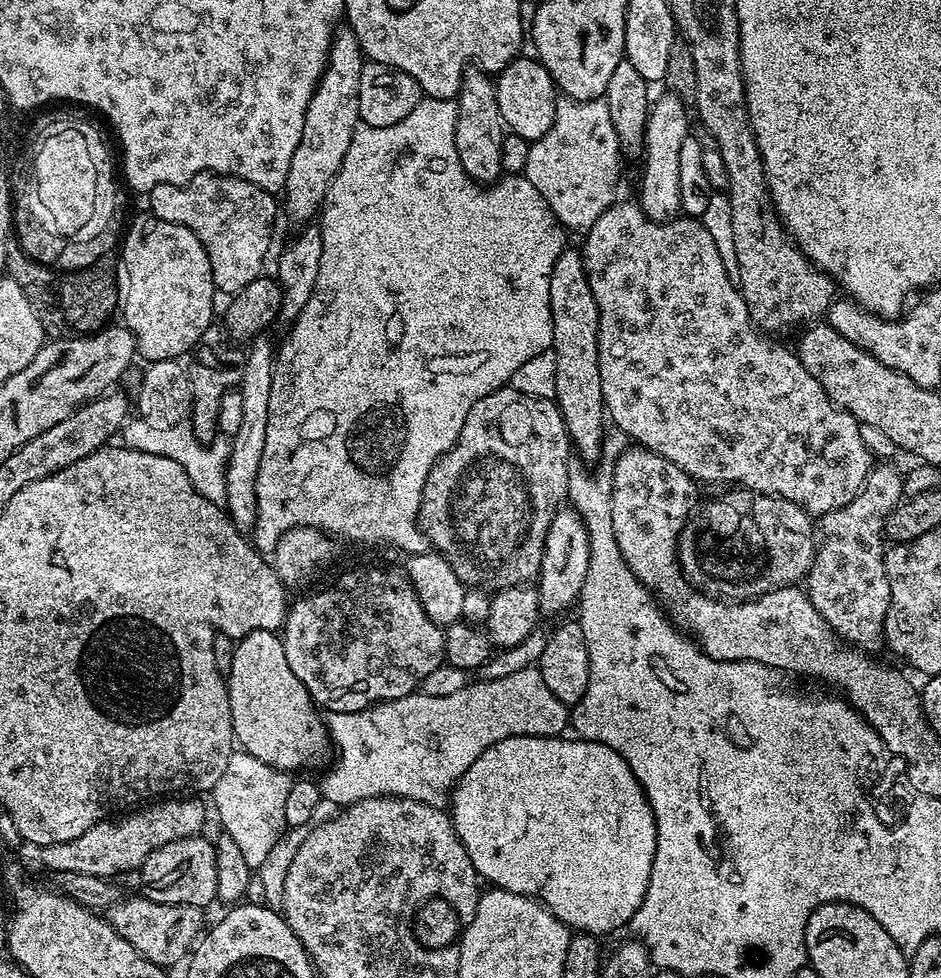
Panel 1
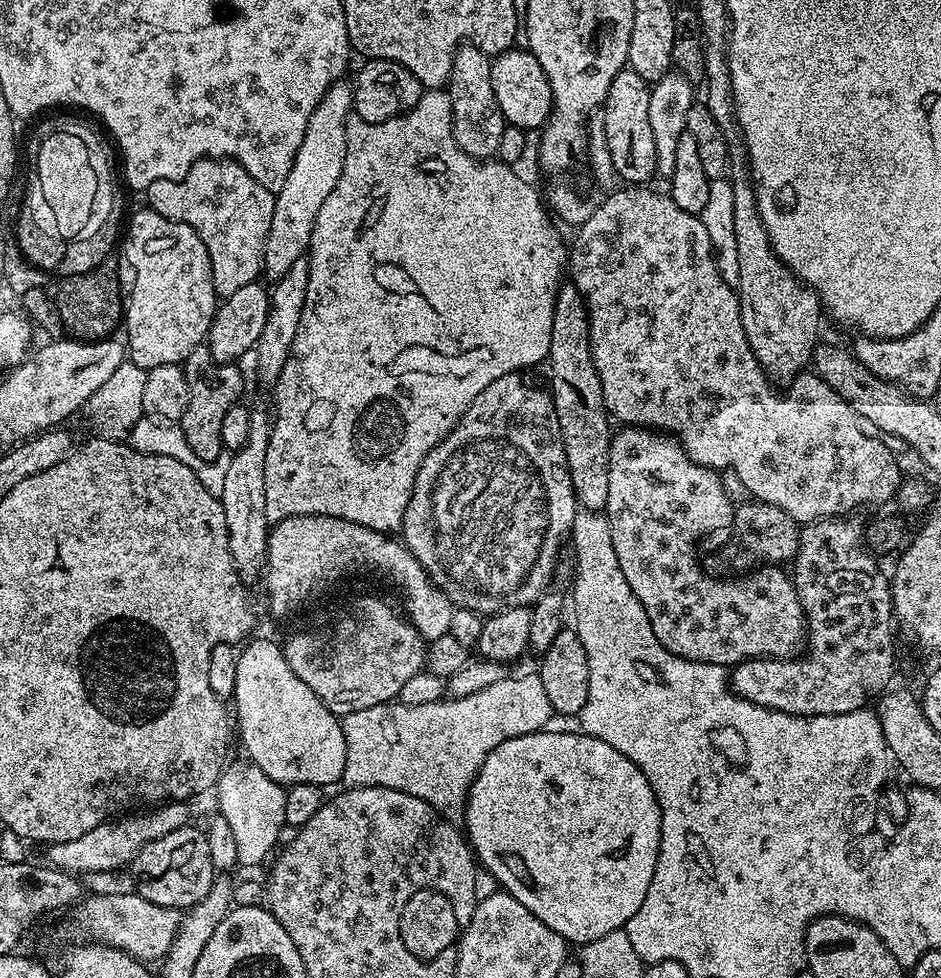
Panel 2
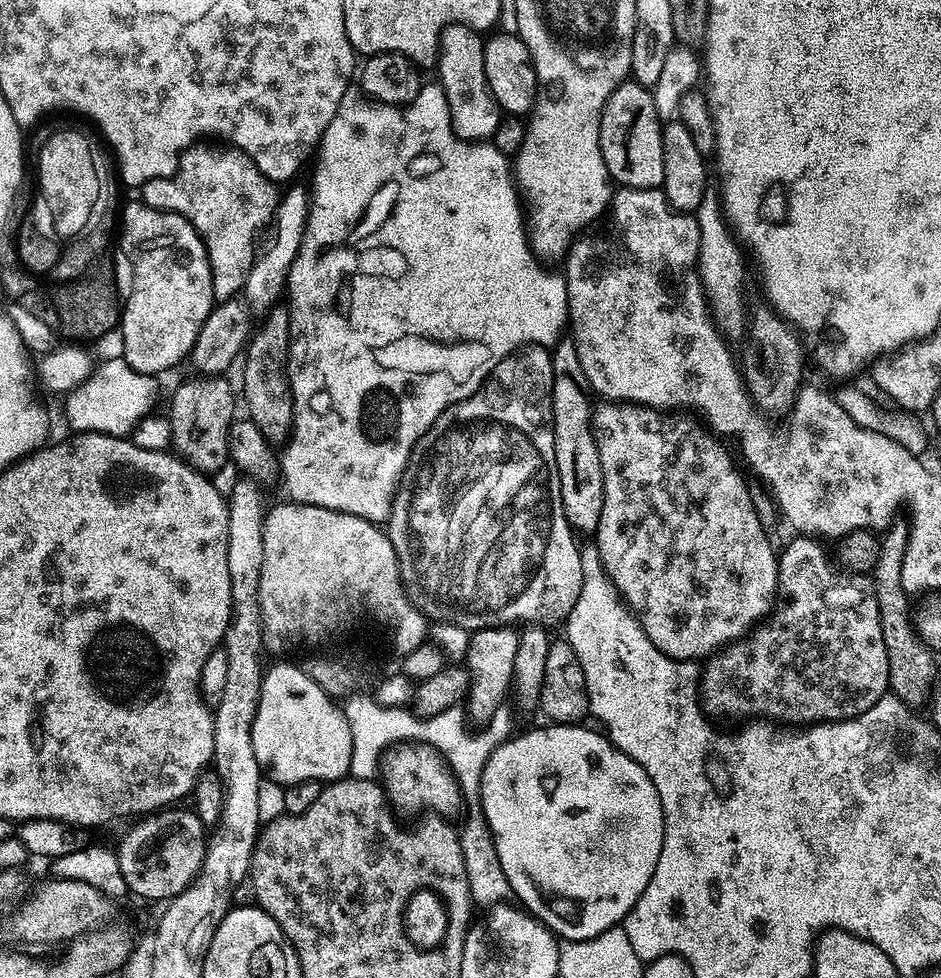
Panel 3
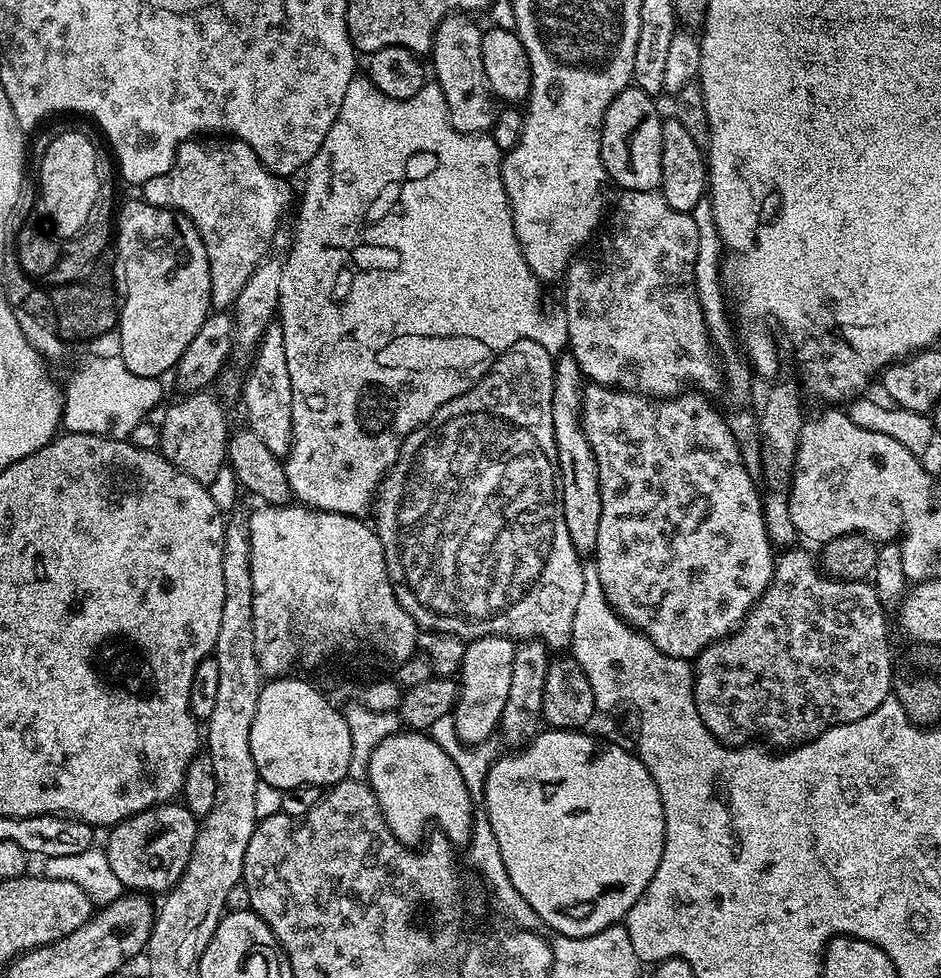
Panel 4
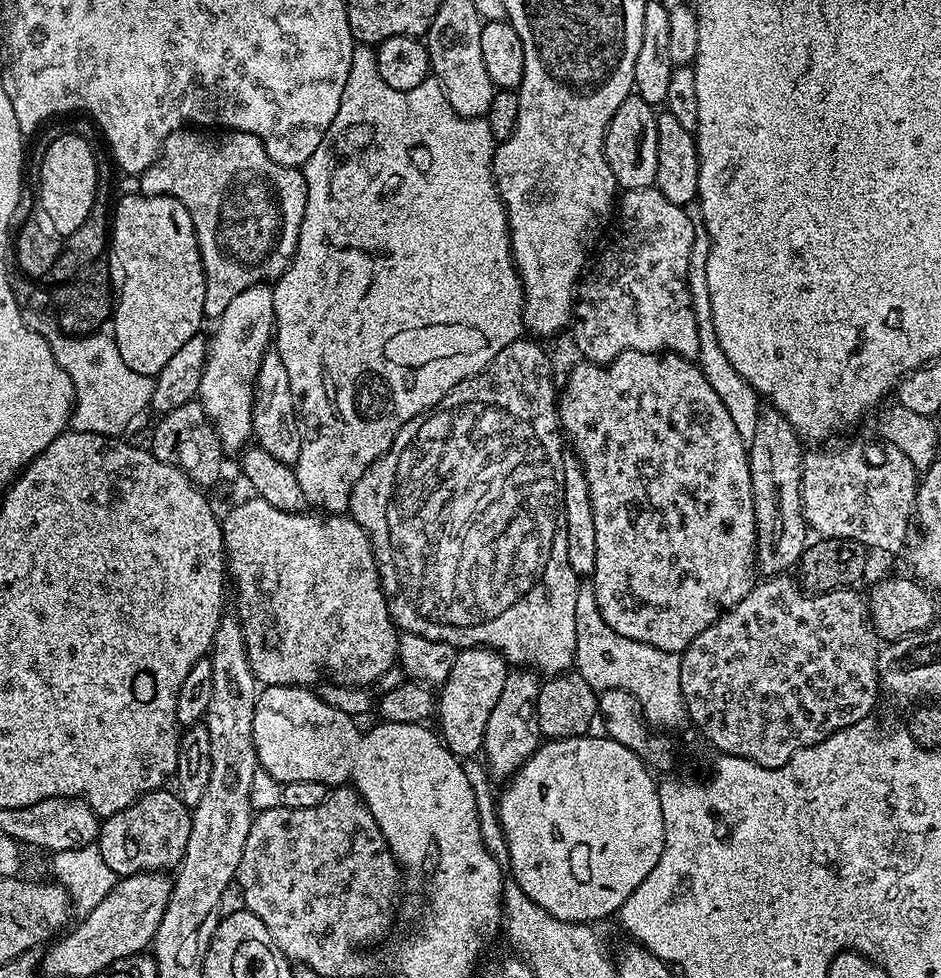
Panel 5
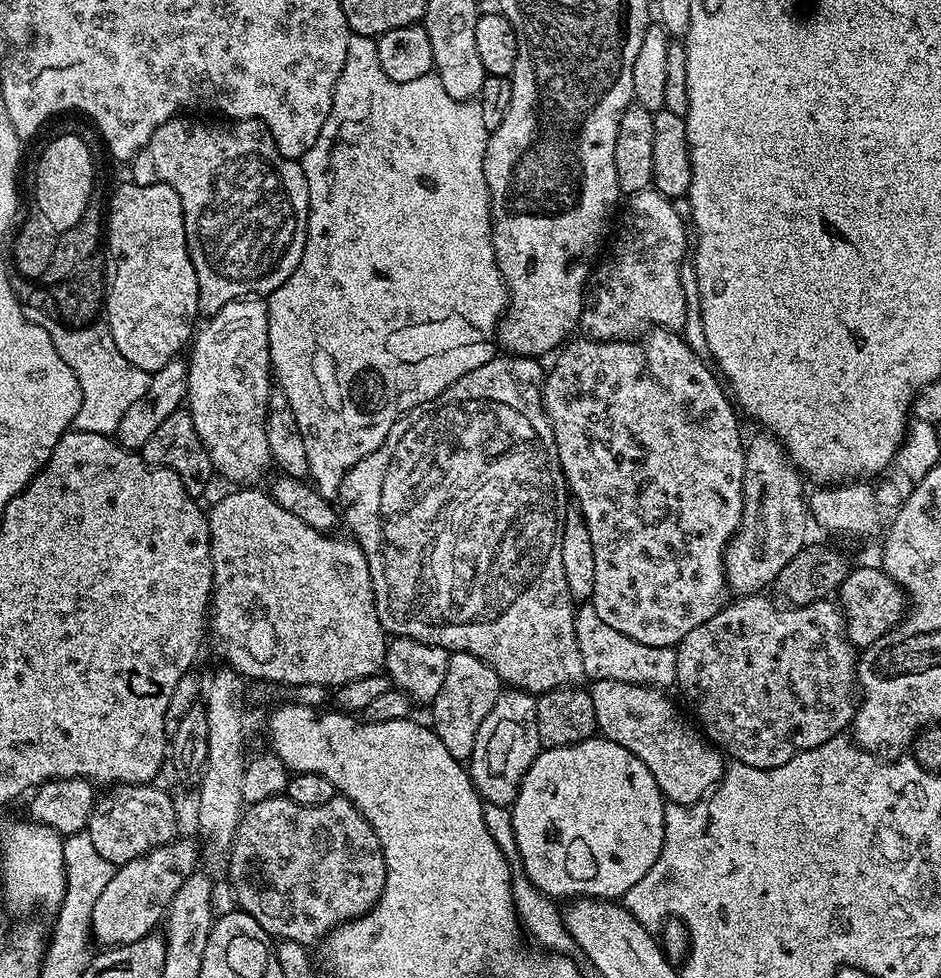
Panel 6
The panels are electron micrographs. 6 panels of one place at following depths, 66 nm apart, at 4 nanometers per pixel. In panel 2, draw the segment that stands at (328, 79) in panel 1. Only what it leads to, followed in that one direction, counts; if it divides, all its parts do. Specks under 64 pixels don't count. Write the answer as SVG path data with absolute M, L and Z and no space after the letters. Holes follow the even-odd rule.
M344 83L332 84L330 90L326 90L322 102L318 102L314 114L310 114L302 146L298 146L298 154L294 154L294 166L290 166L290 174L286 174L282 190L274 194L274 214L270 218L270 230L264 243L262 276L265 281L281 280L294 262L305 257L308 243L314 234L318 210L322 210L322 202L326 202L326 197L330 195L330 190L334 190L342 174L346 158L346 126L353 111L352 84Z

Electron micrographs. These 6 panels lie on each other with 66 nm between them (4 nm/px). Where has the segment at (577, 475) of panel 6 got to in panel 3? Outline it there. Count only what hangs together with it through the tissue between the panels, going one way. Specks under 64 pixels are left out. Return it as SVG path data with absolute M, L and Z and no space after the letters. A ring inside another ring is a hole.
M604 402L595 409L592 416L592 425L596 430L596 441L598 442L598 456L602 458L602 474L604 475L604 501L602 502L602 518L599 526L596 527L594 533L594 542L597 549L600 551L600 557L604 562L604 568L608 571L608 576L611 577L616 589L620 592L620 597L633 612L636 613L636 618L639 620L642 630L646 630L646 634L650 638L650 642L654 642L654 646L658 646L658 650L662 650L662 654L666 654L675 660L687 660L689 662L700 662L705 658L711 657L713 654L719 653L721 650L728 648L737 643L741 638L747 637L749 633L757 627L756 623L767 614L772 608L772 603L777 603L778 589L778 570L780 569L780 561L778 559L777 549L772 549L772 544L768 541L768 536L764 533L764 528L760 525L760 516L756 513L756 508L752 505L752 496L748 493L748 488L744 485L742 477L736 473L736 468L732 465L732 460L728 457L726 451L722 450L706 437L700 436L700 432L694 425L686 420L675 420L675 415L665 414L663 411L652 408L642 408L635 405L626 405L622 402Z

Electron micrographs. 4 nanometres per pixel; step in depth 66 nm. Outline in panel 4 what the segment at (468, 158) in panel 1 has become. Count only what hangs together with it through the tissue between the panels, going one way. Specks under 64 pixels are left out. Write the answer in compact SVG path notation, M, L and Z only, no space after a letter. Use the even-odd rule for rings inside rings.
M468 14L447 16L436 28L430 59L436 71L435 83L439 84L446 98L448 117L454 130L487 133L496 120L498 104L482 67L482 28L472 20L475 19Z

